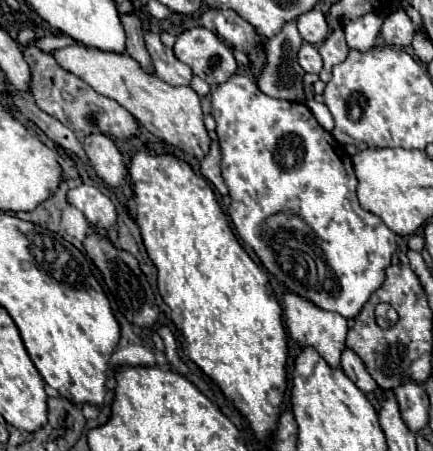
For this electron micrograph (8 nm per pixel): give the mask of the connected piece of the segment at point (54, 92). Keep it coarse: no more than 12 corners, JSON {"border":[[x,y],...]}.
{"border":[[24,50],[32,98],[78,138],[130,138],[134,116],[62,70]]}

